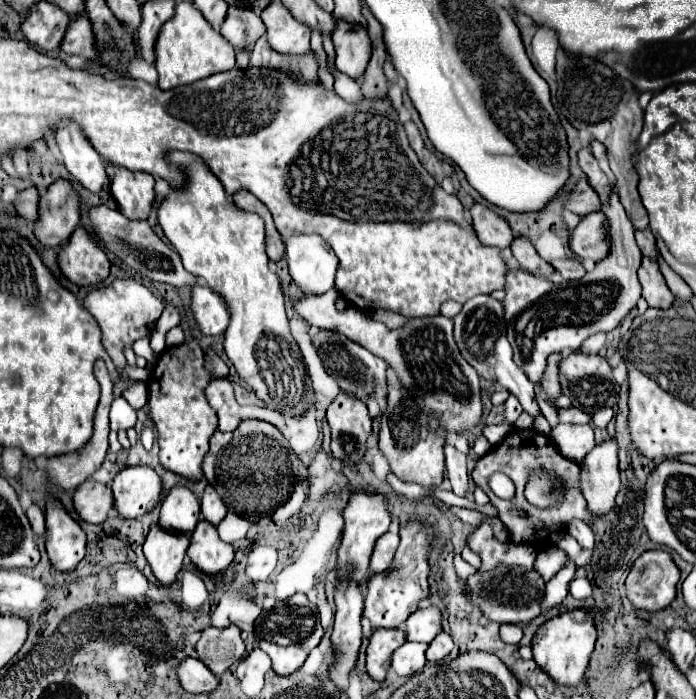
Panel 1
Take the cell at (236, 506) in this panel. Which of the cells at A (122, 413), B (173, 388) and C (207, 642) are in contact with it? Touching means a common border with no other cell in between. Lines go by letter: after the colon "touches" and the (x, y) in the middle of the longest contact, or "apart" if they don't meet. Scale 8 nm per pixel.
A: apart
B: touches (206, 454)
C: apart

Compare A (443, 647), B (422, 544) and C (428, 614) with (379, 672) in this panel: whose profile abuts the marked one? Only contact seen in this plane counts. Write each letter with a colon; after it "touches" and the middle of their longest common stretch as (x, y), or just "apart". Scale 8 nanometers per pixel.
A: apart
B: touches (389, 628)
C: touches (405, 634)

